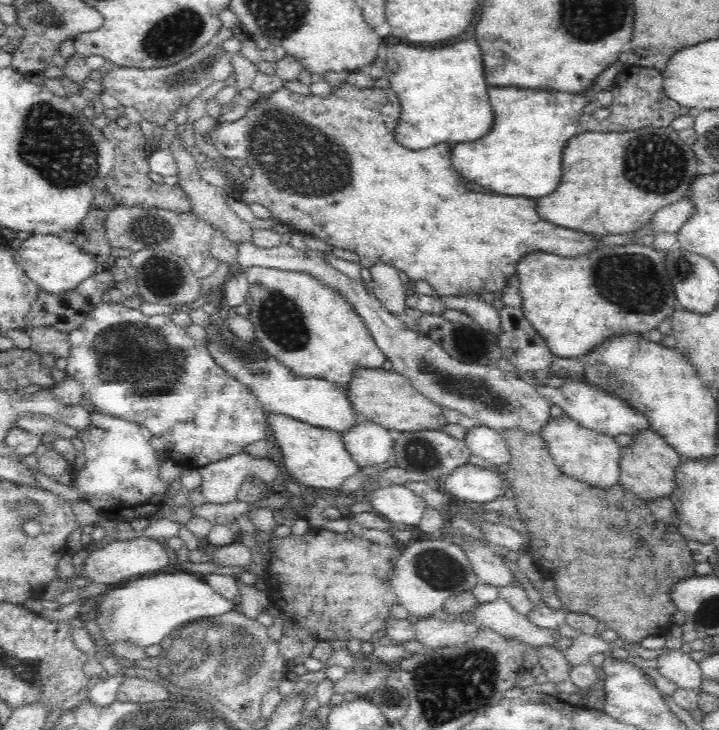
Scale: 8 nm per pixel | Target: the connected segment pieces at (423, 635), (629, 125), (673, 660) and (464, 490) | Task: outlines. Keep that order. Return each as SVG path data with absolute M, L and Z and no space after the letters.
M433 616L414 619L413 626L416 640L424 647L438 648L448 644L462 644L466 638L476 636L478 627L474 624L458 622L446 623Z
M625 65L615 76L610 90L613 101L609 105L609 115L599 122L602 132L626 132L644 127L664 128L678 116L688 114L686 105L678 104L664 93L662 73L658 69L638 65Z
M664 647L661 656L656 660L657 670L664 678L676 683L678 688L691 689L699 693L703 684L703 673L698 662L692 660L689 654L684 654L680 649Z
M471 463L460 464L441 481L441 488L453 499L492 502L507 489L501 472Z

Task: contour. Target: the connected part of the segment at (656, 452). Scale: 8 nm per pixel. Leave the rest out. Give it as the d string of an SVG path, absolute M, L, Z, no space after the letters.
M648 428L638 430L636 434L632 434L631 442L621 448L621 462L618 463L620 465L619 485L644 501L658 498L658 496L668 496L676 488L674 468L680 466L682 460L664 437Z

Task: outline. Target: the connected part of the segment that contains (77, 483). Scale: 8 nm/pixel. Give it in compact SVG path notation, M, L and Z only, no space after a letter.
M94 410L88 414L88 428L79 431L86 464L82 469L75 470L71 484L96 509L98 517L120 522L149 519L172 498L169 494L172 482L160 479L161 463L148 434L134 421L118 419Z

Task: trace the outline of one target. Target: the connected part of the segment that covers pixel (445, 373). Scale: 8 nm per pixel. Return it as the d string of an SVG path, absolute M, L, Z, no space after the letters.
M247 241L244 243L234 243L237 248L237 258L239 266L250 267L261 266L264 268L277 268L278 270L301 270L315 276L327 286L331 286L333 290L337 290L339 294L350 302L354 307L354 311L362 318L362 321L368 327L370 334L373 336L375 343L382 349L388 360L393 364L393 370L398 374L411 379L414 388L427 397L428 400L435 402L441 406L453 408L466 416L476 420L477 424L485 424L493 428L493 430L500 431L500 428L521 428L525 432L538 432L540 428L546 424L546 420L550 418L550 404L541 395L538 394L537 387L532 384L526 383L518 377L518 372L504 371L496 365L488 364L466 364L452 358L448 353L442 349L442 346L436 344L431 338L418 334L415 330L410 330L406 327L402 318L390 313L384 309L381 302L370 291L370 287L365 283L359 283L352 280L352 278L342 274L338 269L332 267L326 261L321 253L318 251L310 250L310 256L295 250L289 244L282 244L273 248L259 248L255 247L252 242Z

